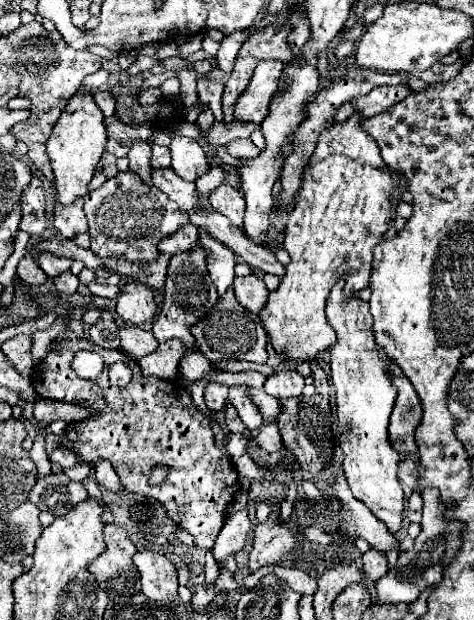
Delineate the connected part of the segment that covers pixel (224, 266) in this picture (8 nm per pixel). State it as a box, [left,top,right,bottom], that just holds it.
[199,228,235,298]

